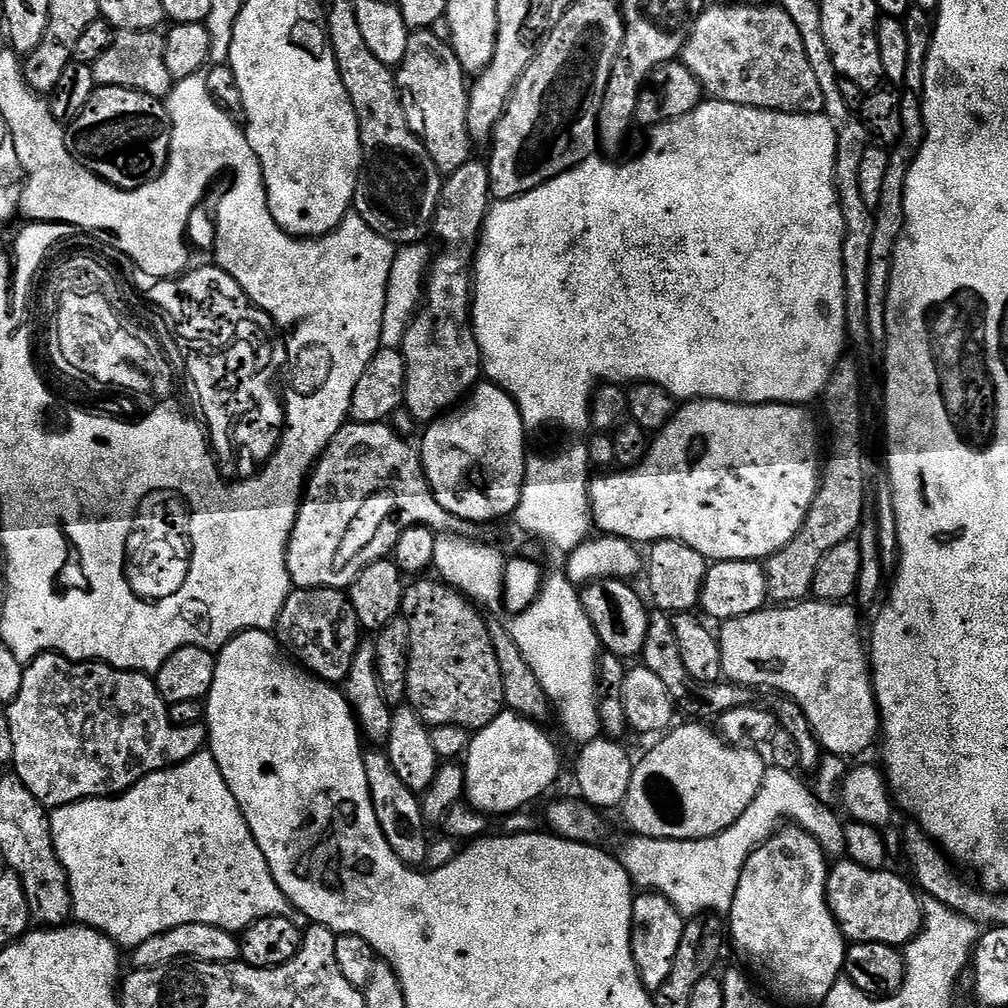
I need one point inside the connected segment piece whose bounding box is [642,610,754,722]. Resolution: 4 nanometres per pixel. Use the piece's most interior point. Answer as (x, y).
(702, 702)

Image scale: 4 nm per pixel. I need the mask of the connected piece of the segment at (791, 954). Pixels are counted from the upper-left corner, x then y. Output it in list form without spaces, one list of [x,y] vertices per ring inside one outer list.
[[[784,826],[750,854],[734,894],[730,913],[730,940],[740,952],[748,955],[752,964],[772,975],[772,988],[792,1004],[823,1005],[833,984],[841,979],[848,944],[844,931],[832,917],[828,905],[828,874],[830,860],[824,848],[811,834],[799,826]]]

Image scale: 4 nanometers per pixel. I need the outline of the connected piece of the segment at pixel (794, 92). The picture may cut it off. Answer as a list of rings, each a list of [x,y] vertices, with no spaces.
[[[716,4],[705,7],[700,17],[692,24],[688,40],[684,44],[682,62],[698,78],[705,93],[713,100],[721,100],[727,104],[741,104],[747,108],[764,108],[767,112],[794,112],[797,116],[818,116],[824,112],[824,95],[822,86],[818,86],[818,78],[814,75],[814,66],[810,66],[810,58],[806,58],[806,46],[802,46],[802,34],[798,34],[798,26],[794,26],[794,18],[786,14],[779,6],[771,8],[768,4]]]

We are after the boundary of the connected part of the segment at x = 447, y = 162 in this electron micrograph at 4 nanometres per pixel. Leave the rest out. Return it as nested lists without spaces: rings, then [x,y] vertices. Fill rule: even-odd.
[[[416,30],[409,35],[408,41],[406,42],[406,58],[398,67],[395,69],[394,75],[396,77],[396,88],[400,92],[400,101],[402,106],[406,110],[406,122],[410,122],[410,130],[417,136],[422,142],[422,146],[426,146],[426,150],[430,154],[430,158],[434,162],[434,166],[442,174],[447,174],[458,170],[458,166],[466,166],[466,162],[473,159],[474,152],[474,141],[470,130],[468,129],[468,93],[470,91],[469,81],[466,79],[466,73],[464,68],[458,62],[458,58],[454,54],[451,43],[443,35],[442,37],[436,33],[436,30]]]

